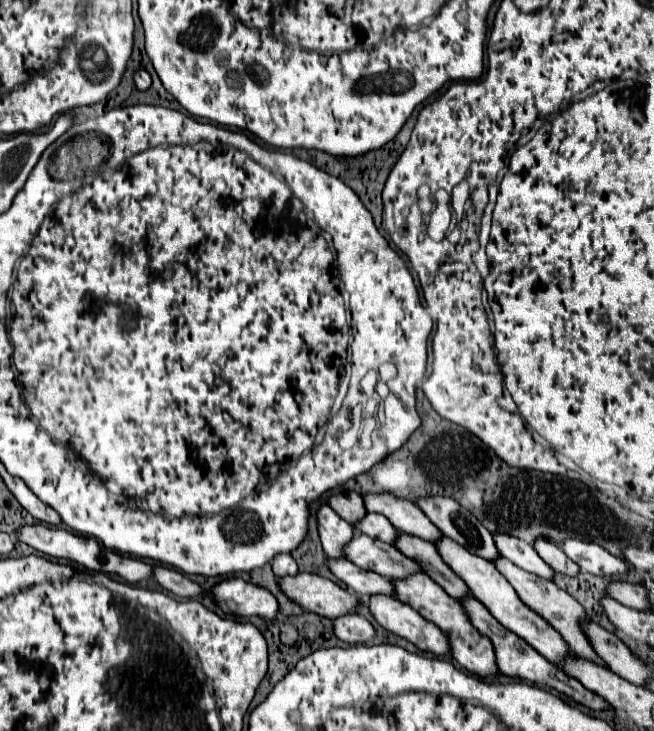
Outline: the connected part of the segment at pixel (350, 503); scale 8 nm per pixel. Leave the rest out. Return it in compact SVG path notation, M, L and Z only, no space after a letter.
M341 492L341 494L335 494L335 496L331 496L329 506L331 506L345 522L349 522L351 526L357 524L357 522L367 514L363 496L357 494L357 492Z

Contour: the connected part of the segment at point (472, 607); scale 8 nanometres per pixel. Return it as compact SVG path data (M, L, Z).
M461 600L465 604L465 610L469 610L469 618L473 620L473 626L479 630L479 632L485 632L485 636L489 636L493 640L493 646L495 646L495 654L497 654L497 666L499 670L505 674L505 676L517 676L521 680L527 680L531 684L539 684L539 686L547 686L547 688L555 688L557 692L573 698L577 704L583 704L591 710L609 710L611 706L601 698L597 696L595 692L587 690L583 684L577 684L575 678L567 676L565 672L561 672L561 668L557 668L555 664L549 664L535 648L531 648L523 638L515 636L511 630L503 628L495 618L493 614L479 602L479 600Z

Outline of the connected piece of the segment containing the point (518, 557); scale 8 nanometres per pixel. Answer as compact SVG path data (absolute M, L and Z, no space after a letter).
M495 534L497 538L497 548L501 552L501 556L505 556L507 560L511 560L515 566L531 572L531 574L537 574L537 576L543 576L545 580L551 580L553 578L553 568L535 552L535 548L515 536L507 536L507 534Z

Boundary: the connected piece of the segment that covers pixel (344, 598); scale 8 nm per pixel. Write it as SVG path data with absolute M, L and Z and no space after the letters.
M297 574L279 578L283 592L309 612L335 620L337 616L353 614L361 600L359 596L347 592L337 582L321 578L317 574Z

